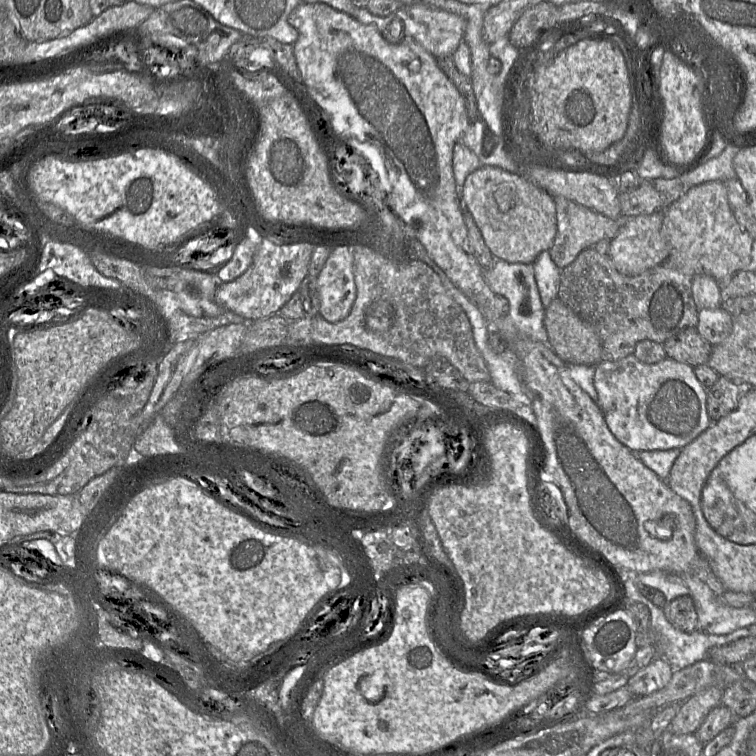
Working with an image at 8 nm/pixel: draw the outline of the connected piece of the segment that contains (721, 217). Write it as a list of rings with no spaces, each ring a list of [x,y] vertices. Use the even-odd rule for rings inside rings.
[[[709,181],[688,187],[683,195],[664,209],[663,236],[670,244],[666,264],[686,275],[706,274],[712,276],[721,286],[726,286],[733,274],[744,269],[754,269],[753,243],[755,239],[742,227],[730,207],[725,181]]]

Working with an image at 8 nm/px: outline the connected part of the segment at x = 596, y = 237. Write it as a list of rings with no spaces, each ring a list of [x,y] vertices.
[[[554,196],[553,199],[556,208],[557,232],[549,252],[560,269],[568,266],[580,252],[593,247],[601,239],[613,239],[622,225],[622,220],[614,220],[563,196]]]

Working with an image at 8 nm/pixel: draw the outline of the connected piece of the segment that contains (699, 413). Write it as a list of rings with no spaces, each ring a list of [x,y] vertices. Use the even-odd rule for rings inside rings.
[[[631,354],[619,360],[602,360],[595,367],[597,405],[611,433],[631,451],[682,449],[713,422],[707,411],[707,389],[697,379],[694,367],[688,364],[668,357],[658,363],[646,364]]]

